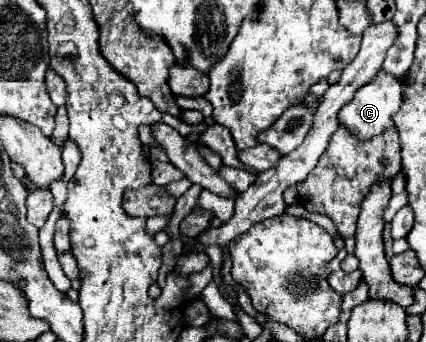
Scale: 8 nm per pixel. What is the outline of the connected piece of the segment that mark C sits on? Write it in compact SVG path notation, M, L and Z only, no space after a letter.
M379 72L369 84L361 86L355 94L355 98L341 108L339 122L357 138L357 140L369 140L373 136L379 136L387 128L393 126L393 114L399 110L403 100L403 84L401 78L391 76L387 72Z

